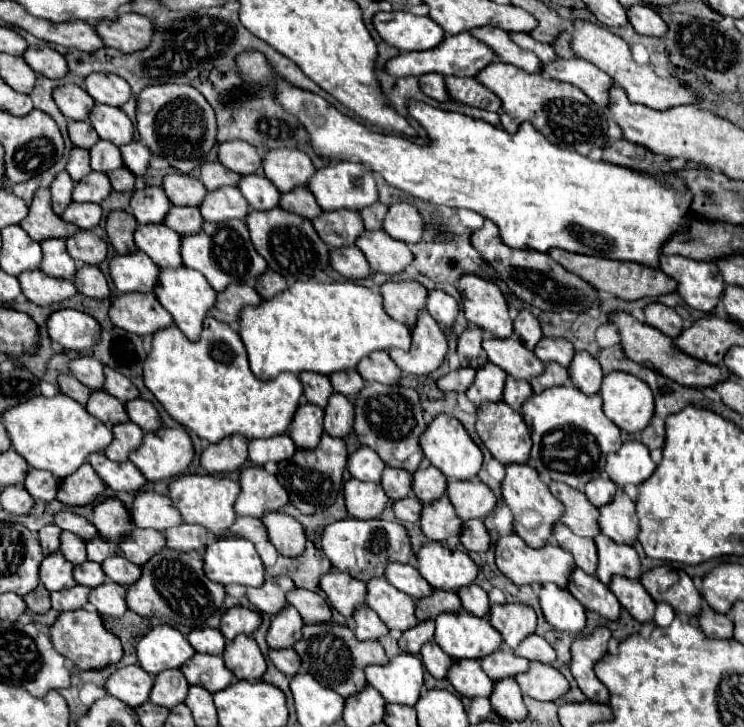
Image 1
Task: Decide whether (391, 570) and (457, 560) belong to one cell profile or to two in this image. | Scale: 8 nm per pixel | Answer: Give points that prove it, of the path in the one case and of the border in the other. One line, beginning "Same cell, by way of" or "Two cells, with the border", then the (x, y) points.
Two cells, with the border (415, 563), (417, 566), (417, 570), (424, 576), (424, 579), (426, 579), (428, 583), (431, 583), (432, 587), (435, 588)

